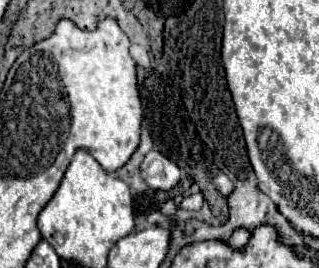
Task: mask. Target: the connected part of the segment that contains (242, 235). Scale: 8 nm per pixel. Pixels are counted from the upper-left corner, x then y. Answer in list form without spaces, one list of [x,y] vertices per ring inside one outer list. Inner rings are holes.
[[[237,227],[237,229],[233,229],[233,233],[231,233],[231,237],[229,237],[227,243],[229,243],[233,249],[243,249],[243,247],[247,245],[249,237],[251,237],[251,233],[249,233],[245,227]]]

